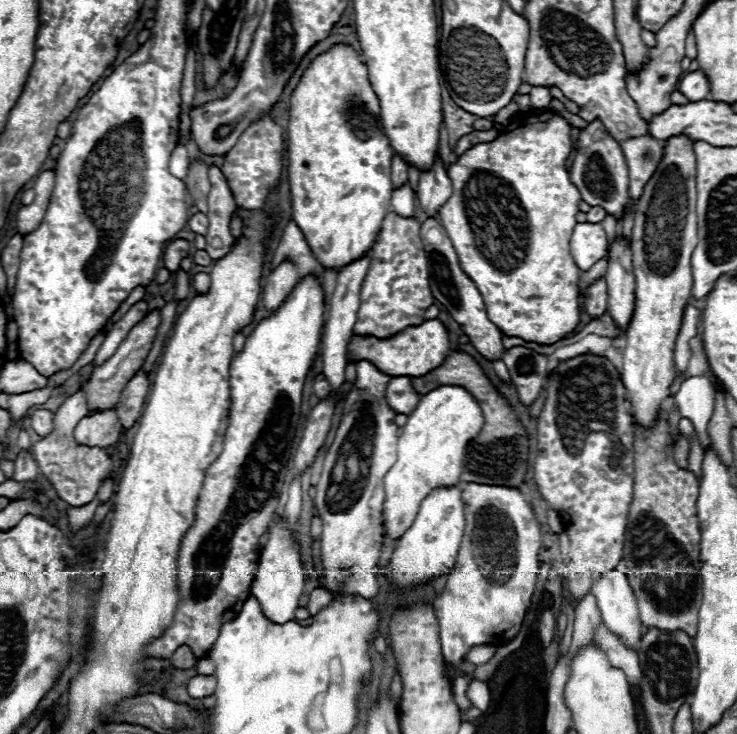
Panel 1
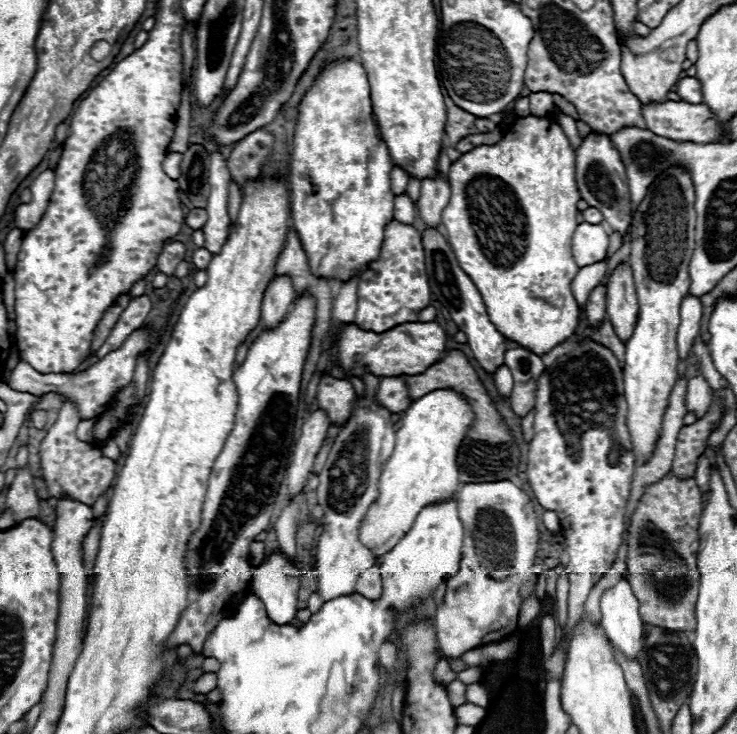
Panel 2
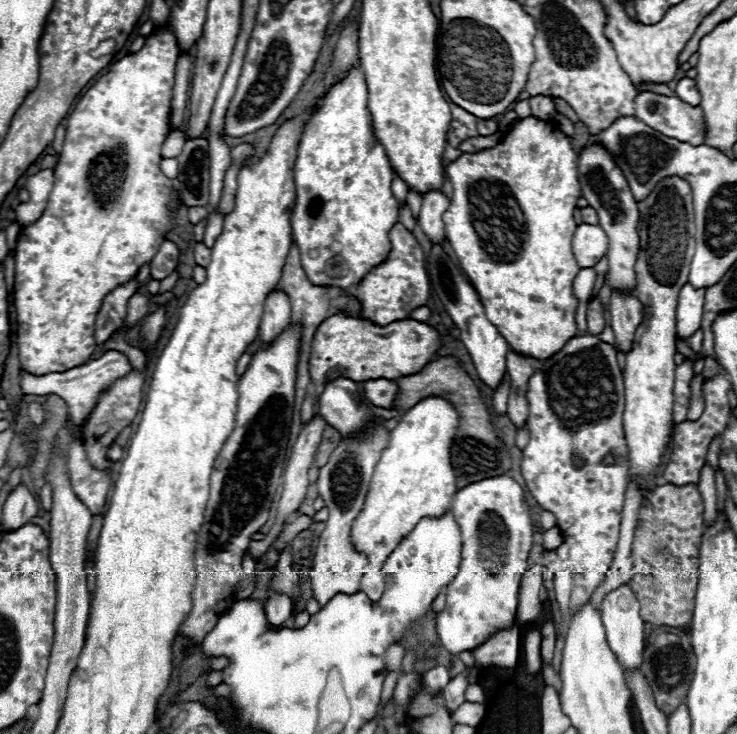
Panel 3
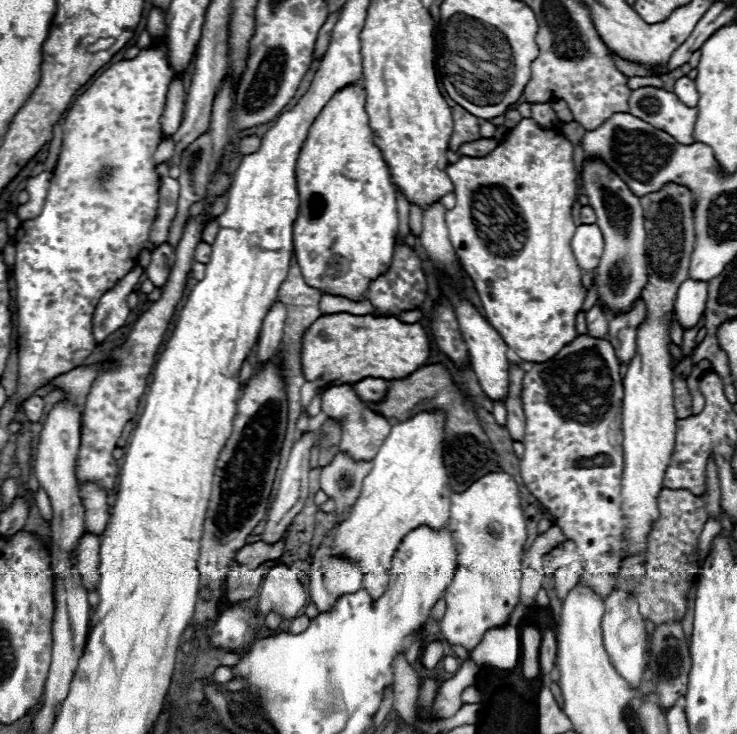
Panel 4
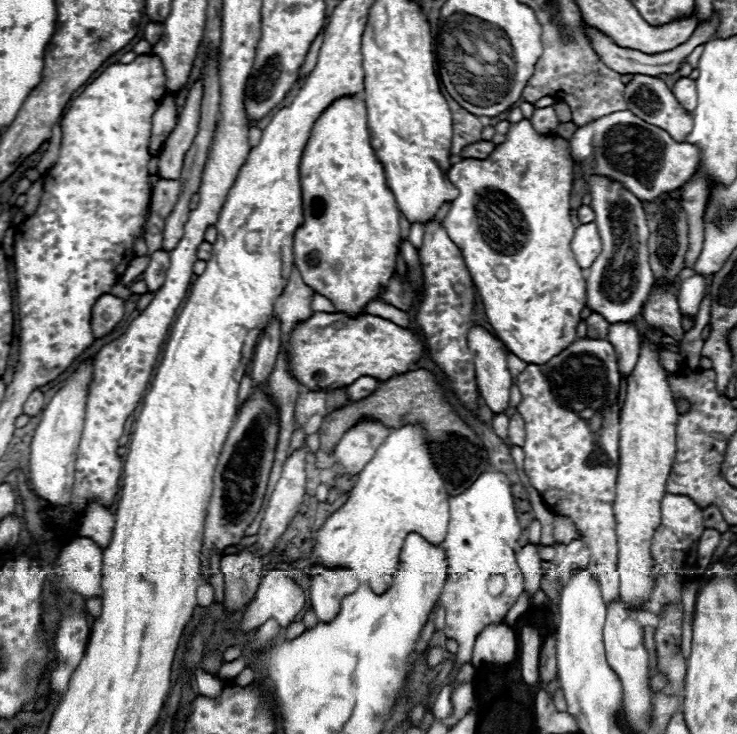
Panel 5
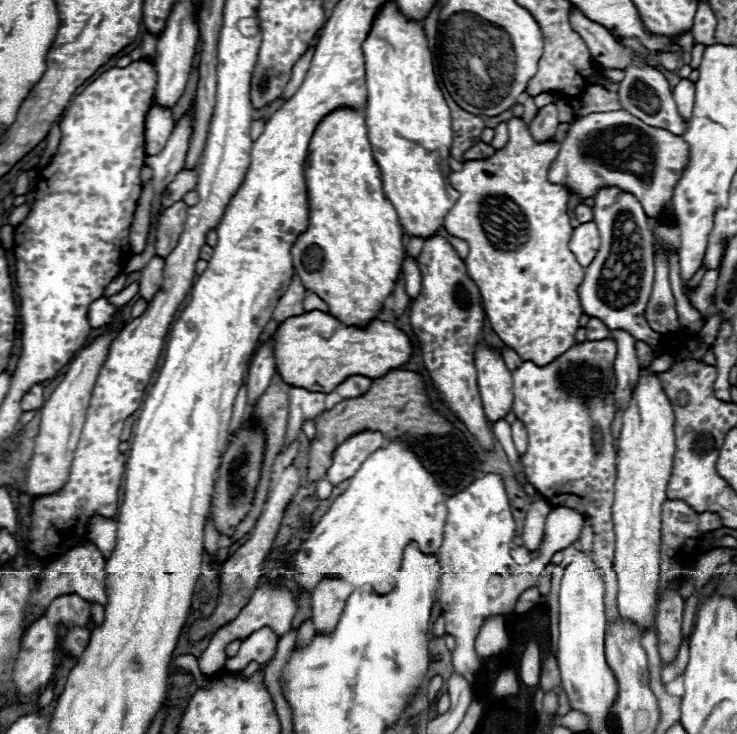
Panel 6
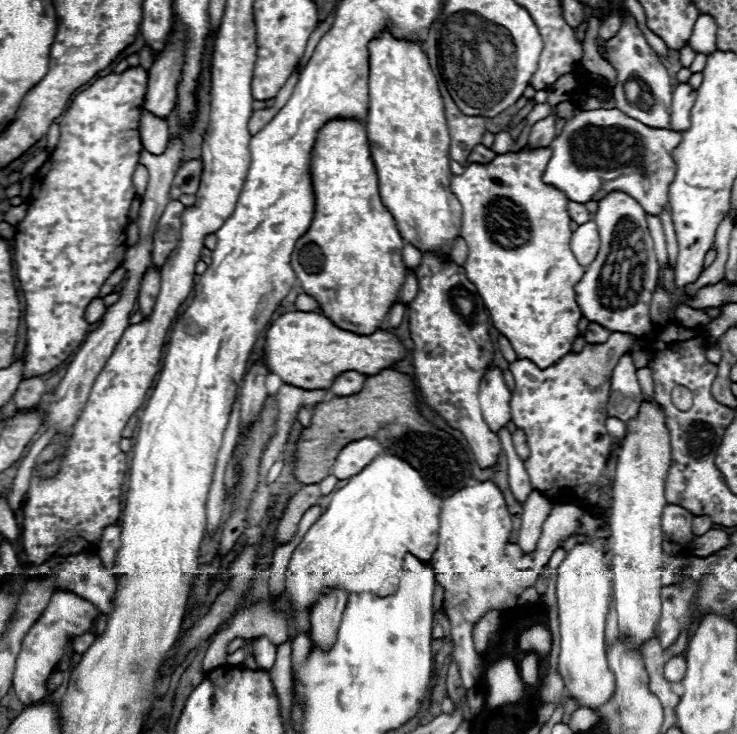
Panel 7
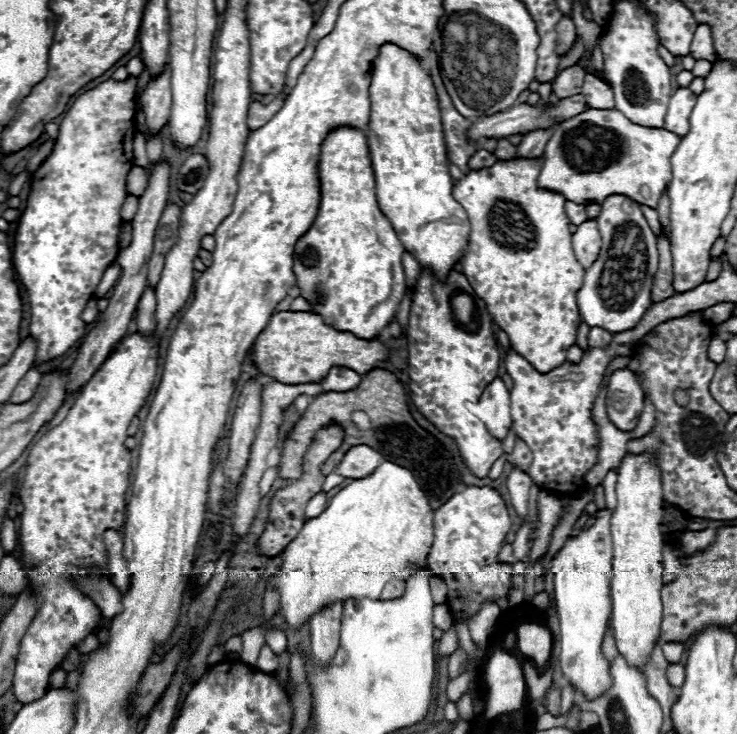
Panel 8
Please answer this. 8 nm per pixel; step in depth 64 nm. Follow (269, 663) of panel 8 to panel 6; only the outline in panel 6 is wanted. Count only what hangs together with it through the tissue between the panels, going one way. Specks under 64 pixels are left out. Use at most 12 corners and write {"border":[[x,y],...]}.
{"border":[[262,628],[242,642],[224,668],[240,672],[252,660],[268,664],[276,634]]}

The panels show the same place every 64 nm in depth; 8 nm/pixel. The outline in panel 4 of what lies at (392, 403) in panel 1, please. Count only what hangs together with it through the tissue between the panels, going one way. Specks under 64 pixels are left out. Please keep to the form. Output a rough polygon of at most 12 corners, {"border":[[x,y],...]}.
{"border":[[364,378],[354,384],[364,402],[378,402],[386,394],[388,382]]}

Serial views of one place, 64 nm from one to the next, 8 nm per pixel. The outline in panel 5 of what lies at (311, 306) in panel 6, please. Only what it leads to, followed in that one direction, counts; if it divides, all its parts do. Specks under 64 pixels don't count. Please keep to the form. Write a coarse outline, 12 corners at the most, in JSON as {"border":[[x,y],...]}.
{"border":[[312,296],[314,312],[334,314],[336,308],[328,298]]}

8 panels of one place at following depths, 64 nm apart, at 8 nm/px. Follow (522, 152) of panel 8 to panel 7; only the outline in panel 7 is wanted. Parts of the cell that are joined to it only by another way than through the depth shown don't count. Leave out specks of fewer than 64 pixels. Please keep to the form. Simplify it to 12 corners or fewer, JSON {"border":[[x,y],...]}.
{"border":[[554,116],[530,128],[528,146],[544,148],[556,136]]}

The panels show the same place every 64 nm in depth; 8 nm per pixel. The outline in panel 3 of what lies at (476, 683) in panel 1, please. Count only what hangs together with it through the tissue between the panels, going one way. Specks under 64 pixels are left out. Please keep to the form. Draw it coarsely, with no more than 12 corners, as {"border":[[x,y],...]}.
{"border":[[470,684],[464,692],[466,702],[484,704],[484,690]]}

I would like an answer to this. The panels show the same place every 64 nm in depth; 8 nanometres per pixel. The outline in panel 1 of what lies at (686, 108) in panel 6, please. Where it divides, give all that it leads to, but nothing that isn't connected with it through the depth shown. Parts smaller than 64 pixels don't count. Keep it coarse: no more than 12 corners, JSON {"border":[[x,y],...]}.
{"border":[[700,70],[686,74],[678,82],[690,102],[708,96],[706,76]]}

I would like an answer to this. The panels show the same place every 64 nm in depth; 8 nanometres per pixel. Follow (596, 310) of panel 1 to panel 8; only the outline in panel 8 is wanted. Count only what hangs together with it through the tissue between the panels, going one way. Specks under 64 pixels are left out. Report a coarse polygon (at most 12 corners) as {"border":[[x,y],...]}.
{"border":[[590,328],[590,348],[606,348],[612,332]]}

